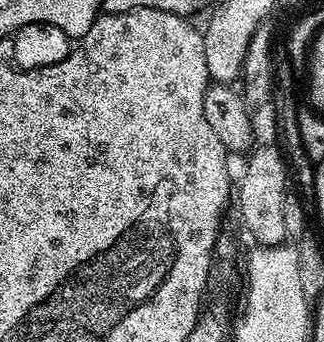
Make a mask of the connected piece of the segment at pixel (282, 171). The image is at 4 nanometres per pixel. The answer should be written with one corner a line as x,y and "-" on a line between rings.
270,142
263,143
263,148
255,147
249,153
250,161
242,172
242,181
236,184
236,204
242,215
242,224
248,235
254,239
255,245
270,248
273,244
281,244
287,239
284,230
283,207
288,195
288,168
282,152

